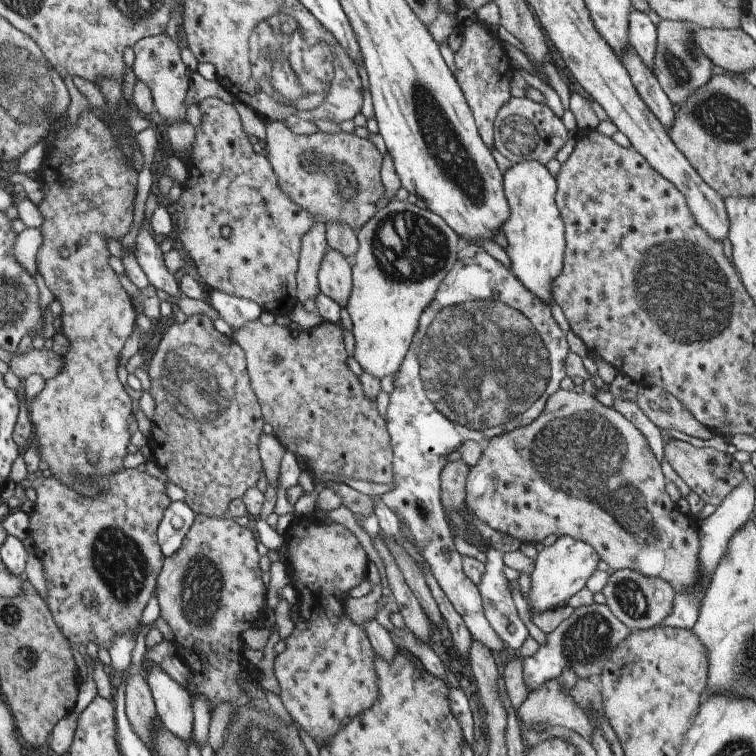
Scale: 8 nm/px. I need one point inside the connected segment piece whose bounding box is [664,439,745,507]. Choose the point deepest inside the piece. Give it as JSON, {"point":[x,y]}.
{"point":[712,475]}

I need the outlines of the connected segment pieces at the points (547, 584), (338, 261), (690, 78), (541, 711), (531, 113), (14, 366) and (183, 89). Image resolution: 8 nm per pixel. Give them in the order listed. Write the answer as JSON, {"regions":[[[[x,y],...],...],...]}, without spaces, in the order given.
{"regions":[[[[568,536],[558,537],[555,544],[538,553],[531,573],[528,605],[531,614],[540,616],[558,607],[566,606],[568,600],[585,588],[587,580],[597,570],[598,554],[587,543]]],[[[328,248],[320,264],[318,281],[321,293],[337,301],[341,308],[346,307],[353,286],[351,260]]],[[[663,19],[657,25],[657,52],[653,74],[676,109],[684,105],[697,89],[707,84],[712,76],[714,64],[697,48],[691,38],[693,30],[694,26],[691,24]]],[[[558,679],[546,682],[542,687],[529,693],[518,713],[528,728],[534,723],[566,727],[576,731],[591,743],[589,739],[593,729],[589,719],[571,697],[561,690]]],[[[511,97],[497,113],[494,125],[494,147],[512,165],[535,161],[548,165],[567,141],[568,130],[547,104],[539,104],[530,98]]],[[[33,346],[26,353],[18,353],[16,350],[9,364],[9,370],[22,382],[35,373],[45,380],[53,378],[59,374],[62,367],[63,356],[55,354],[52,350],[36,350]]],[[[161,33],[152,37],[145,37],[137,44],[134,44],[134,55],[136,60],[131,68],[135,78],[144,82],[151,91],[155,116],[161,116],[166,124],[166,128],[172,124],[187,124],[186,96],[191,86],[191,72],[186,68],[181,58],[181,50],[177,42],[168,34]]]]}

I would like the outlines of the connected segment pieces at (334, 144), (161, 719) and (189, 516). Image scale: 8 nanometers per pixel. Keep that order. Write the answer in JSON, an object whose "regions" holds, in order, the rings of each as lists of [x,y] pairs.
{"regions":[[[[283,122],[266,126],[265,140],[264,154],[281,190],[311,213],[315,222],[347,223],[358,231],[377,212],[375,203],[384,197],[380,175],[383,156],[370,140],[346,132],[294,135]]],[[[146,660],[142,665],[145,666],[143,674],[155,703],[158,723],[187,742],[193,736],[192,696],[189,690],[173,680],[159,665]]],[[[171,502],[157,529],[157,542],[164,557],[173,556],[182,547],[196,516],[186,502]]]]}

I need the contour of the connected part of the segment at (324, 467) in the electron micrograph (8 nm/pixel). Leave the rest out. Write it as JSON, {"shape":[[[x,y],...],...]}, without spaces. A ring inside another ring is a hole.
{"shape":[[[257,319],[249,321],[241,328],[236,329],[230,338],[245,353],[249,384],[254,395],[257,397],[257,402],[260,404],[263,420],[274,428],[272,434],[274,434],[275,438],[282,444],[285,450],[289,450],[296,458],[300,457],[306,462],[306,471],[312,476],[313,480],[315,477],[323,478],[324,474],[335,474],[349,479],[389,484],[390,481],[393,480],[393,449],[388,435],[387,423],[378,413],[376,401],[369,400],[365,396],[359,378],[347,368],[346,360],[348,356],[343,344],[343,330],[344,328],[342,328],[342,326],[324,321],[311,330],[298,332],[290,330],[289,327],[278,326],[278,324],[275,323],[272,324],[272,326],[264,326],[264,324]],[[274,356],[280,358],[280,362],[274,362]]]}

